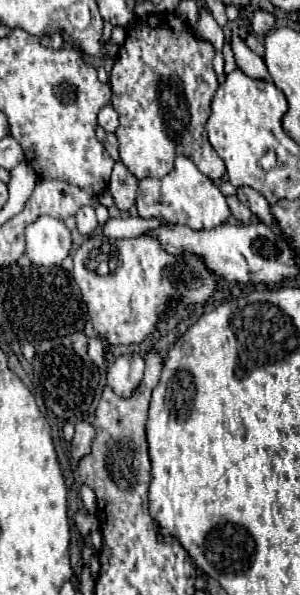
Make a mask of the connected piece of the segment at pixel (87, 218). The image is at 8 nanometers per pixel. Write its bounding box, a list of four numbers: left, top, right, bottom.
[76,205,98,237]

